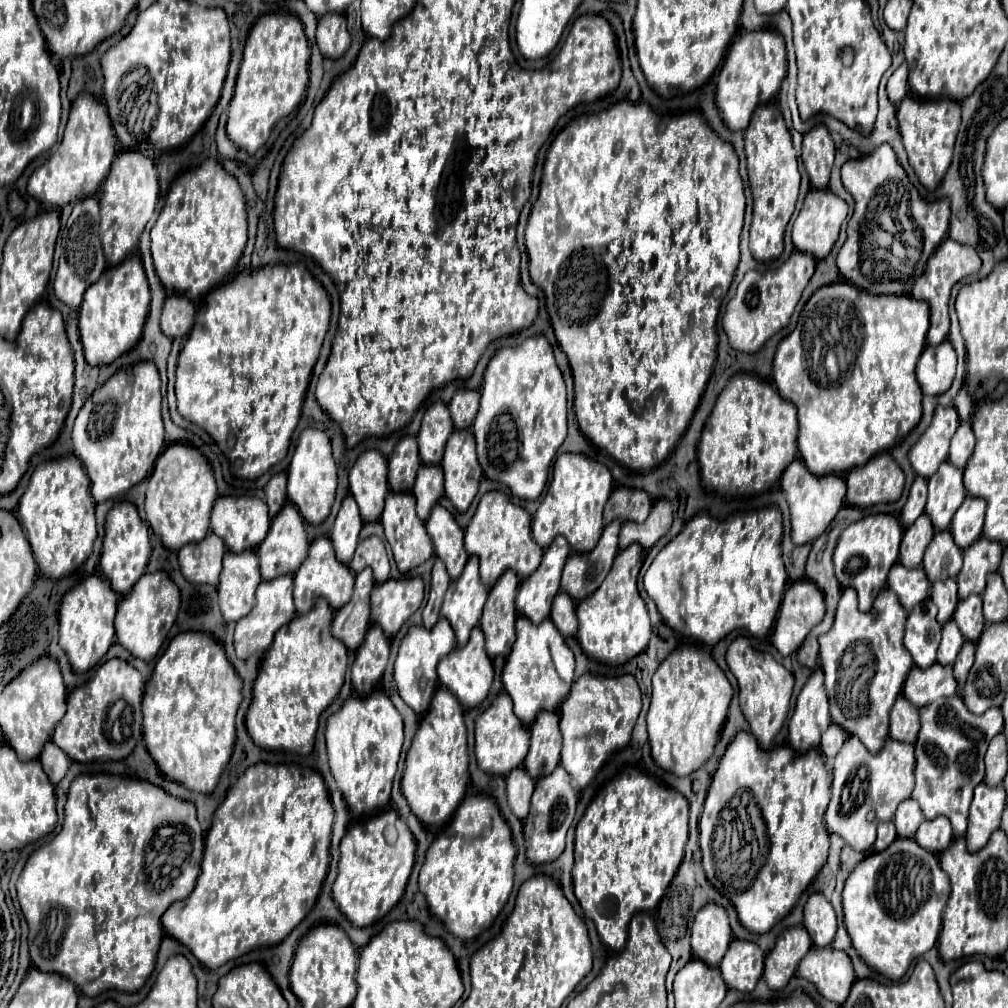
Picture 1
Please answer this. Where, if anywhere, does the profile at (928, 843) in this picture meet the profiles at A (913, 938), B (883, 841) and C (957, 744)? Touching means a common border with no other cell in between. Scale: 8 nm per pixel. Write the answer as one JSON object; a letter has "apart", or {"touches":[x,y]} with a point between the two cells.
{"A":{"touches":[924,848]},"B":"apart","C":{"touches":[948,819]}}

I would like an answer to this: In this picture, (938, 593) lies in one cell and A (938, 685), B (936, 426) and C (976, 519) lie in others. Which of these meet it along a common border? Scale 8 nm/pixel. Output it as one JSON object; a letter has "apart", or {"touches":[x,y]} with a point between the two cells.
{"A":"apart","B":"apart","C":"apart"}

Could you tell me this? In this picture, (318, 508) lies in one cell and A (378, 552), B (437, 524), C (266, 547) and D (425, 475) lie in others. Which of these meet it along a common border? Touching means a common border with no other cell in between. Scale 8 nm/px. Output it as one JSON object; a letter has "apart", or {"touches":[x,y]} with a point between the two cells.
{"A":"apart","B":"apart","C":{"touches":[298,510]},"D":"apart"}

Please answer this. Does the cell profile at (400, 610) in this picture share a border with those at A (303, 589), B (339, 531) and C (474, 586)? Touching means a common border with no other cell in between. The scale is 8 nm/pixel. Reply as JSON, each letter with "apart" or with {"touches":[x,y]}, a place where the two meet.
{"A":"apart","B":"apart","C":"apart"}

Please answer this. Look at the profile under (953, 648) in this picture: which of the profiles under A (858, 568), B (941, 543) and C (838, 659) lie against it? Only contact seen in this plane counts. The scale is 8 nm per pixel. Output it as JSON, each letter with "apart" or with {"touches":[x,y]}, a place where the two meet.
{"A":"apart","B":"apart","C":"apart"}

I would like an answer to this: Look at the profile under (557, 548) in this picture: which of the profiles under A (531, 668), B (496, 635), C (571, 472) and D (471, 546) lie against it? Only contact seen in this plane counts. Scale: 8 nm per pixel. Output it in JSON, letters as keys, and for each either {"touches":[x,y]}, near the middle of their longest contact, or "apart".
{"A":{"touches":[531,621]},"B":{"touches":[515,599]},"C":{"touches":[566,541]},"D":{"touches":[536,568]}}

